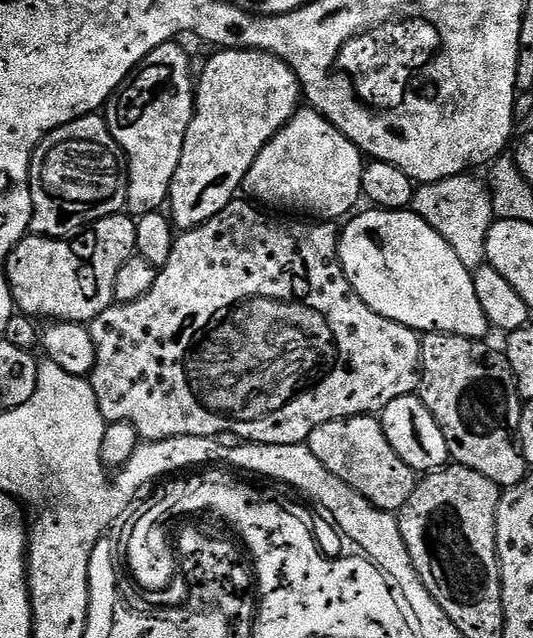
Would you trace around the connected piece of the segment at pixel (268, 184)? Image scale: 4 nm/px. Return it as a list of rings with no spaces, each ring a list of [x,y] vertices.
[[[304,106],[288,119],[282,131],[274,134],[274,138],[270,138],[270,142],[258,154],[258,158],[254,158],[254,166],[250,166],[250,170],[244,175],[242,188],[245,193],[249,192],[247,195],[253,201],[261,205],[269,204],[272,208],[281,208],[282,211],[288,212],[284,214],[309,212],[312,215],[309,217],[319,218],[324,222],[336,222],[339,221],[339,216],[347,217],[356,203],[361,203],[362,174],[365,167],[366,160],[360,149],[349,142],[315,108]]]

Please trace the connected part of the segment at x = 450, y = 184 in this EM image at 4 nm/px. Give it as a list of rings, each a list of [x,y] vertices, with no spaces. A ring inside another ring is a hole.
[[[472,174],[451,176],[438,182],[419,185],[413,191],[411,211],[430,225],[462,258],[462,262],[473,270],[481,267],[486,260],[486,238],[494,223],[492,215],[492,194],[487,183],[475,180]]]

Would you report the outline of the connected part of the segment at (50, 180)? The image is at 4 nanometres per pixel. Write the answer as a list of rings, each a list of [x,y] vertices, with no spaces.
[[[100,114],[78,118],[44,137],[32,154],[28,181],[32,187],[31,231],[37,236],[71,237],[91,226],[95,220],[123,213],[128,202],[128,169],[124,151],[110,134],[107,119]]]

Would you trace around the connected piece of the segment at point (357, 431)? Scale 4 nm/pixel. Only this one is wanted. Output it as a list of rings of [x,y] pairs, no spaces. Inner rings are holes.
[[[375,415],[326,422],[312,431],[306,443],[314,458],[318,458],[330,474],[342,478],[346,486],[358,490],[362,498],[384,512],[399,513],[406,506],[410,494],[414,494],[418,483],[417,473],[406,466],[398,454],[394,454],[394,446],[390,446],[384,428]]]

